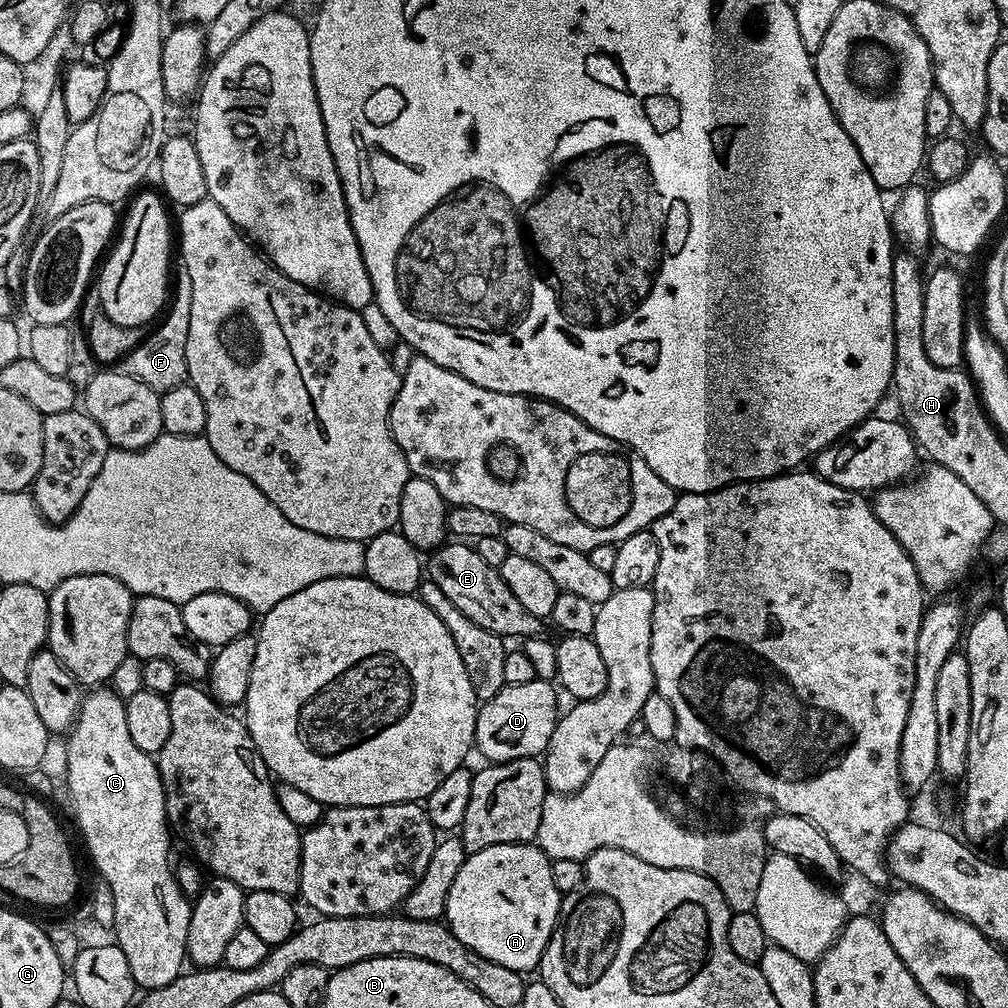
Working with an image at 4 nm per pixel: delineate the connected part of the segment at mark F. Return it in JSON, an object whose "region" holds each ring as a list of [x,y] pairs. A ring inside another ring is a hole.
{"region":[[[183,266],[177,267],[171,273],[168,281],[166,311],[159,317],[155,327],[151,329],[153,332],[149,331],[140,341],[140,345],[120,361],[119,371],[150,386],[150,390],[161,394],[174,390],[174,386],[185,383],[188,380],[186,338],[190,334],[190,302],[193,298],[194,289],[190,286],[190,274],[186,274]]]}

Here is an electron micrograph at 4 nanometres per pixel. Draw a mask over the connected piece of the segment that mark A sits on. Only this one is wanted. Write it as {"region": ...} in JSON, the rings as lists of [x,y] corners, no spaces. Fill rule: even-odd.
{"region":[[[535,843],[499,844],[486,846],[486,850],[473,852],[465,859],[462,870],[458,870],[458,878],[454,878],[450,886],[444,916],[453,934],[470,946],[470,950],[482,954],[482,958],[490,958],[490,962],[498,962],[498,966],[528,974],[531,968],[533,971],[540,967],[542,954],[560,918],[561,899],[562,894],[554,886],[552,861],[542,849]]]}

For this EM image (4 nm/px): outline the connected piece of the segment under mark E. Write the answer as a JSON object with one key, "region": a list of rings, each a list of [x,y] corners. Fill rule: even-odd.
{"region":[[[451,542],[435,549],[426,560],[426,576],[442,589],[442,594],[457,606],[458,610],[470,618],[472,622],[498,634],[505,640],[541,635],[541,617],[530,614],[523,609],[522,602],[510,591],[510,586],[502,581],[499,569],[487,565],[477,554],[475,547],[464,542]]]}

